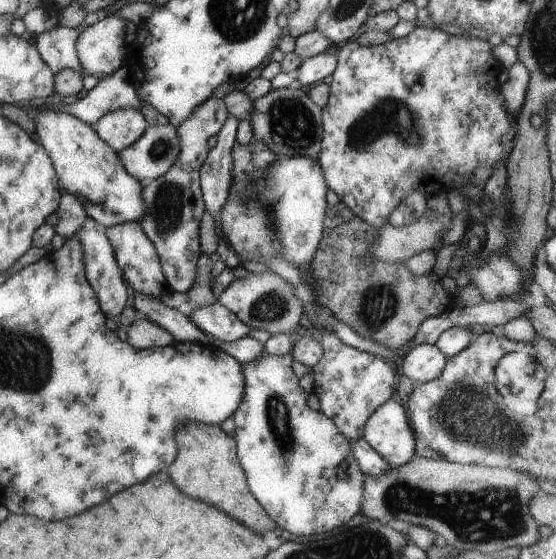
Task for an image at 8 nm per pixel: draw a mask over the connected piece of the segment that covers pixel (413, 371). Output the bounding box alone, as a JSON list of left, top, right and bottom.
[402,343,447,384]

